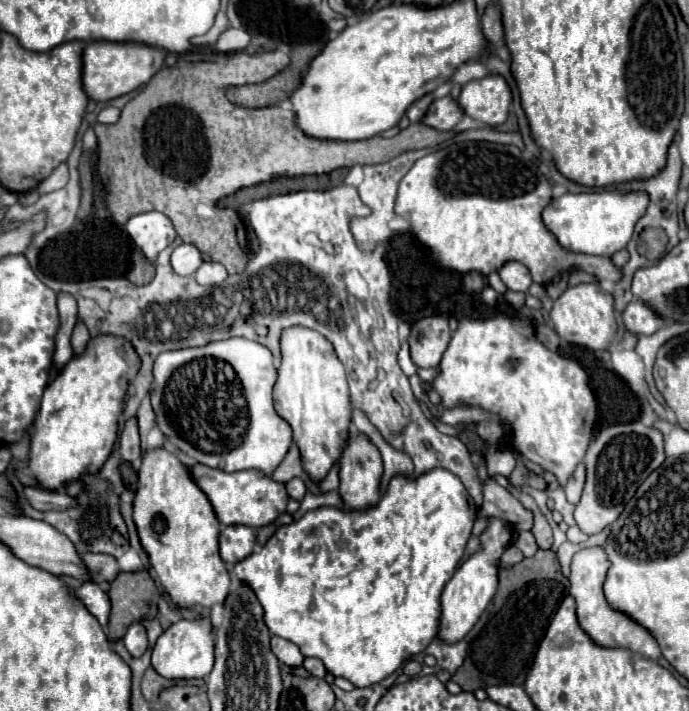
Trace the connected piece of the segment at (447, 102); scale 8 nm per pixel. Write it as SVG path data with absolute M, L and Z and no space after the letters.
M445 96L431 104L427 116L423 118L423 124L431 126L435 130L453 130L461 122L463 116L465 114L463 114L461 106L457 104L457 100L451 96Z

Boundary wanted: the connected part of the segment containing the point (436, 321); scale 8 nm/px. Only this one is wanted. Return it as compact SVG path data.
M429 316L415 322L409 336L411 358L419 368L435 368L451 340L449 324L443 316Z

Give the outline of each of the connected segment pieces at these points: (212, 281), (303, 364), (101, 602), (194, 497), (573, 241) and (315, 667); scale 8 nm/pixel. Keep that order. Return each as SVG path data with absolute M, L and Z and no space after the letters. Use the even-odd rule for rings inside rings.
M203 262L195 272L195 280L203 286L217 286L227 278L227 270L219 262Z
M289 326L281 332L281 366L273 388L275 410L293 428L293 440L301 448L303 468L309 478L321 480L343 452L351 424L351 402L345 366L331 342L317 330Z
M83 582L83 586L75 588L75 596L83 600L87 610L99 620L101 626L107 626L109 612L111 612L111 602L107 592L103 592L95 582Z
M165 446L143 454L133 520L141 544L149 554L151 572L177 606L191 608L193 604L201 604L203 608L211 608L217 602L223 604L229 592L229 572L219 556L217 538L221 524L209 498L191 478L189 468Z
M601 190L601 192L563 194L545 208L543 222L557 236L559 244L567 250L593 256L611 256L629 244L635 224L645 214L647 206L649 196L643 190L637 192Z
M305 658L303 666L305 666L305 670L307 670L309 674L313 674L313 676L317 676L317 678L323 678L323 676L327 674L327 668L323 666L323 662L321 662L319 658Z

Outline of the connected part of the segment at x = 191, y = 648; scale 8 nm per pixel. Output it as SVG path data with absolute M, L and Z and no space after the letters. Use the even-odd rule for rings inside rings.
M201 616L195 620L185 620L181 618L179 622L171 624L171 628L167 628L155 648L153 648L153 656L151 656L151 666L165 678L169 680L179 680L179 678L207 678L213 662L215 662L215 642L213 642L213 624L209 616Z

